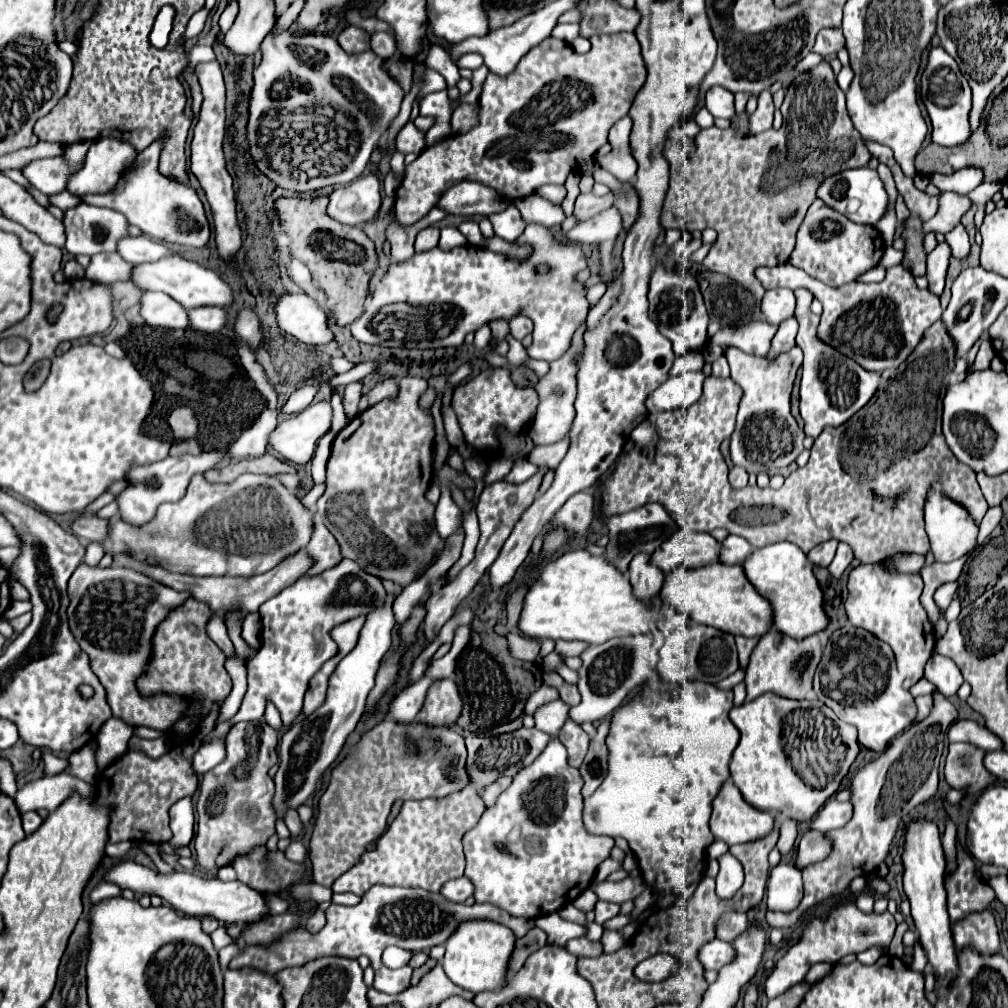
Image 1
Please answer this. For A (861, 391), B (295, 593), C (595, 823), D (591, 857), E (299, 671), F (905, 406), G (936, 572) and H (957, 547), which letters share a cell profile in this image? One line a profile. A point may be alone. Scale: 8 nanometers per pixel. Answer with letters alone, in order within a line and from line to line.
A
B E
C
D
F
G
H

